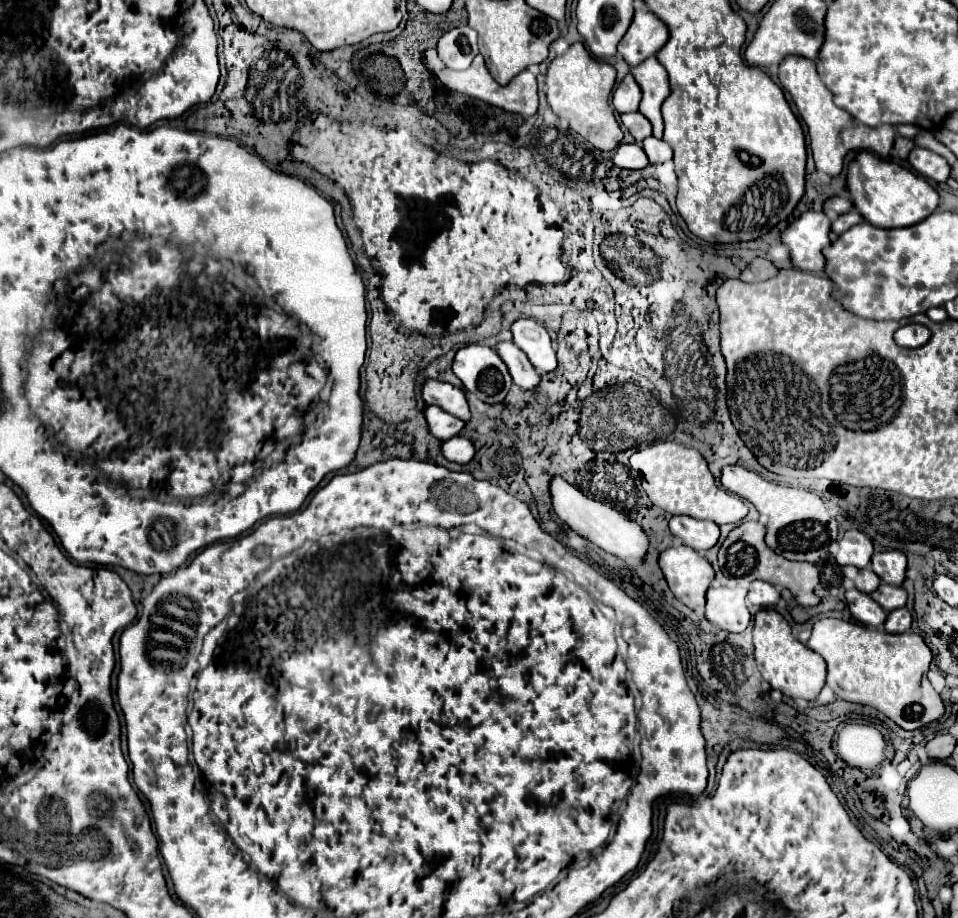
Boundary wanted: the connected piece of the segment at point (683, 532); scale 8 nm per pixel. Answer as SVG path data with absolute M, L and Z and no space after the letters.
M672 517L670 531L674 537L680 537L684 545L694 551L708 551L716 545L720 537L720 527L712 521L698 521L692 517Z

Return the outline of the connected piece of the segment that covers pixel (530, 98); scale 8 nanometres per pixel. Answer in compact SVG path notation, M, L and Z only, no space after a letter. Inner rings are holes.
M476 55L476 59L472 61L472 65L464 71L452 71L452 69L442 69L438 73L438 79L452 91L458 91L462 95L468 95L468 97L474 97L474 99L480 99L484 103L490 103L494 107L500 107L504 111L510 111L510 113L520 113L522 117L530 117L536 113L538 109L538 95L536 95L536 77L530 73L530 71L522 71L520 75L516 75L508 85L498 85L492 75L488 73L486 65L484 65L484 59L482 55Z

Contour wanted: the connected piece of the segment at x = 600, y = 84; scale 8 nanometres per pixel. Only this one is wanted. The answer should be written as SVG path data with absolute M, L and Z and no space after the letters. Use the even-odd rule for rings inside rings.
M574 43L564 55L556 57L550 63L546 75L546 85L548 85L546 99L550 109L560 119L566 119L570 123L570 129L574 129L586 141L590 141L596 149L612 151L622 141L622 129L618 129L612 107L608 103L614 83L616 83L616 69L604 61L592 59L582 43Z

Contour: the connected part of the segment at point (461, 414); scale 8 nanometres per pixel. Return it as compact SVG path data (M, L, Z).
M426 381L424 389L422 389L422 397L428 405L438 405L444 411L456 415L462 421L470 421L470 409L468 409L468 401L462 389L450 385L450 383L442 383L442 381Z

